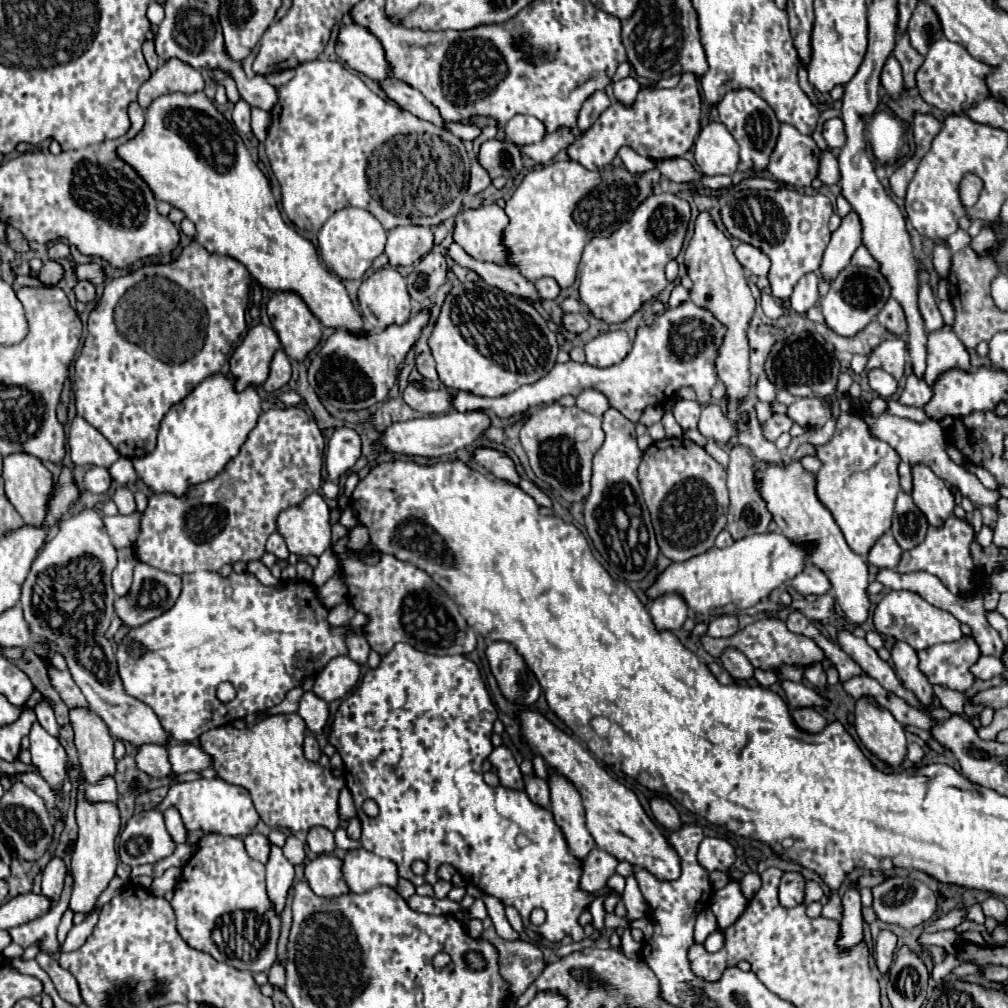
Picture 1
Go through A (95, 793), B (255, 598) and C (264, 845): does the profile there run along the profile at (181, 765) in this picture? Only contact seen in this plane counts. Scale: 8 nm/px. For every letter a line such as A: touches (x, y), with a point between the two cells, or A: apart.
A: apart
B: touches (184, 742)
C: apart

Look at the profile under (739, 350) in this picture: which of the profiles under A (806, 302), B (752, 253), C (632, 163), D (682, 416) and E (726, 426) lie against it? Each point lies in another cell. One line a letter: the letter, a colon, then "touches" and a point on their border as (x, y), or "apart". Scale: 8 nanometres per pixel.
A: apart
B: touches (740, 263)
C: apart
D: apart
E: touches (726, 411)

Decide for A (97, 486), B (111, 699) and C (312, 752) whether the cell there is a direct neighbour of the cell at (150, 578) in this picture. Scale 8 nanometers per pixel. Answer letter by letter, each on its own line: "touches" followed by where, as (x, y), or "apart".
A: apart
B: touches (114, 605)
C: apart

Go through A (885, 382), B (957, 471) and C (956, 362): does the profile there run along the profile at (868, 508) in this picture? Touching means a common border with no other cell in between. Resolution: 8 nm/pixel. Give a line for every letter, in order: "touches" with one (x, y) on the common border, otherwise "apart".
A: apart
B: touches (879, 438)
C: apart

